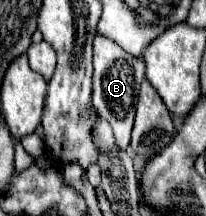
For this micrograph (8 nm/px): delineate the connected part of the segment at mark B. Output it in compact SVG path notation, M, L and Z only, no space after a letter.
M96 34L94 38L94 94L92 102L102 120L106 120L114 130L114 140L120 150L130 146L130 130L136 114L138 88L144 78L144 60L142 56L130 56L110 38Z

